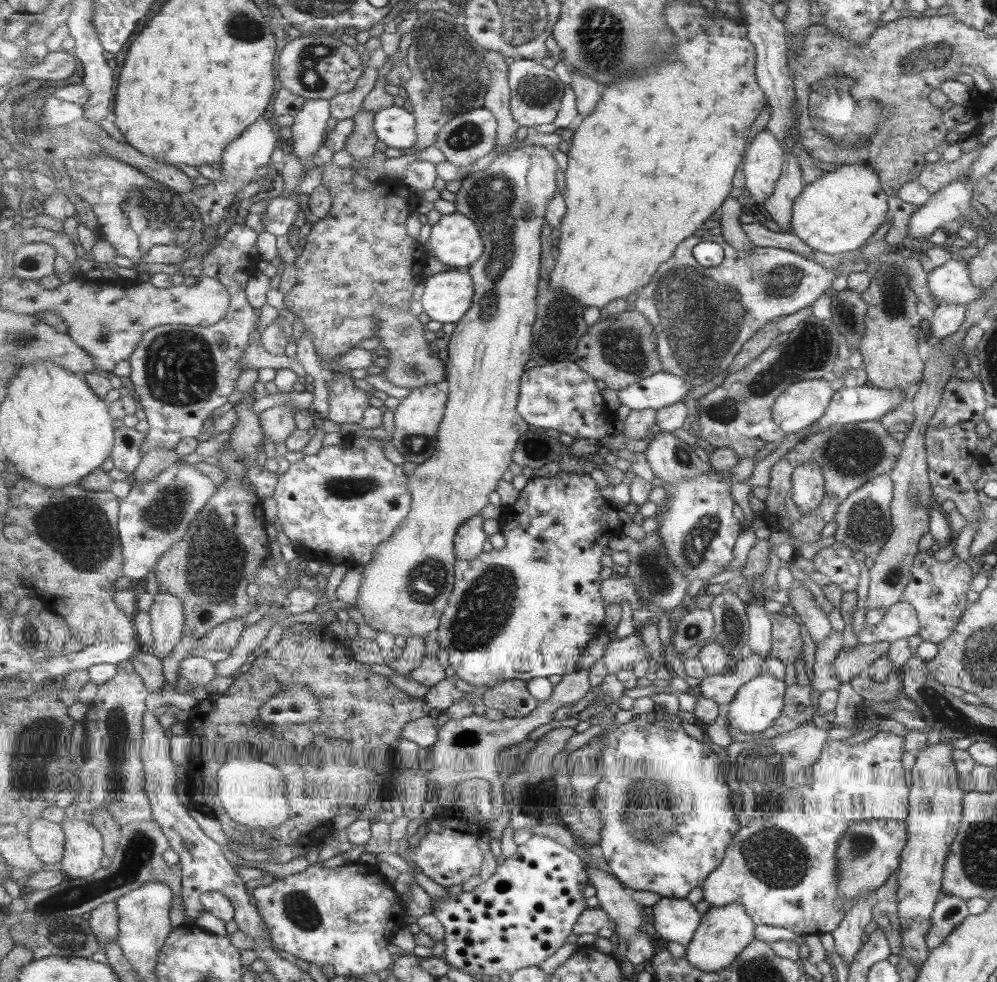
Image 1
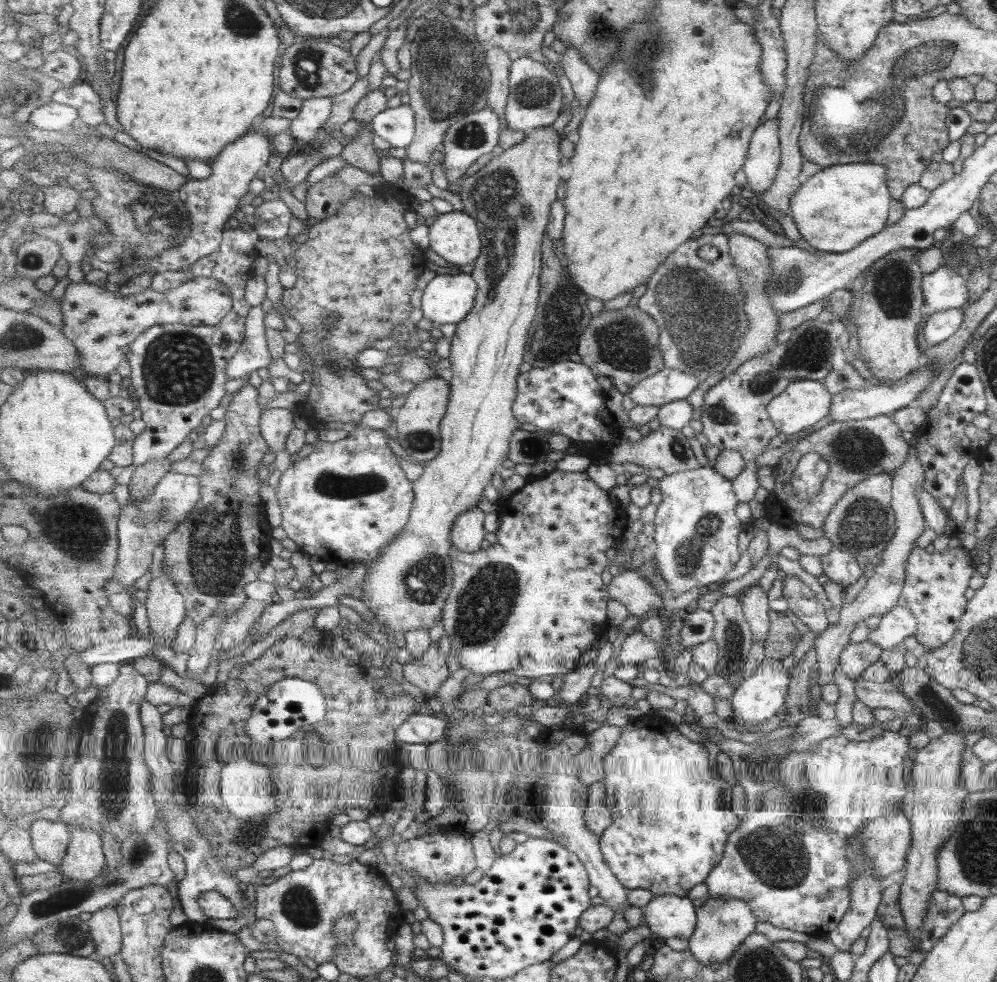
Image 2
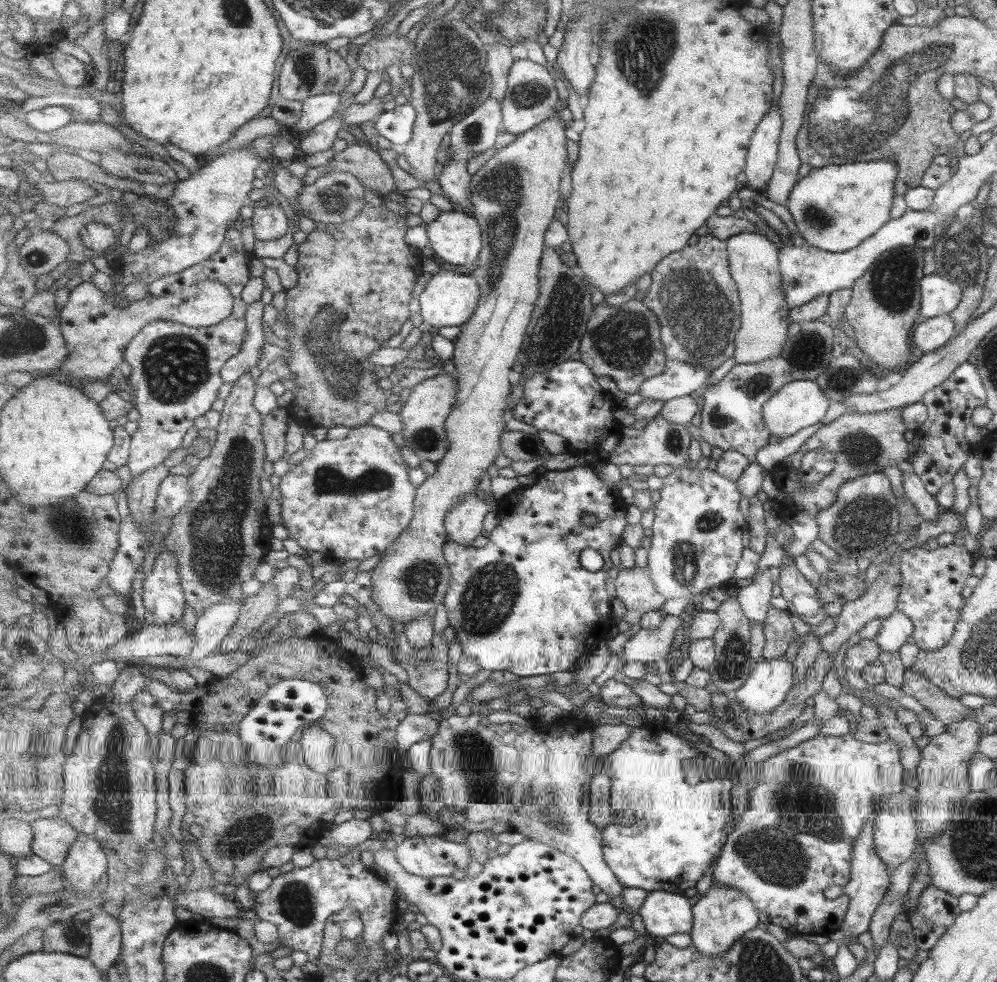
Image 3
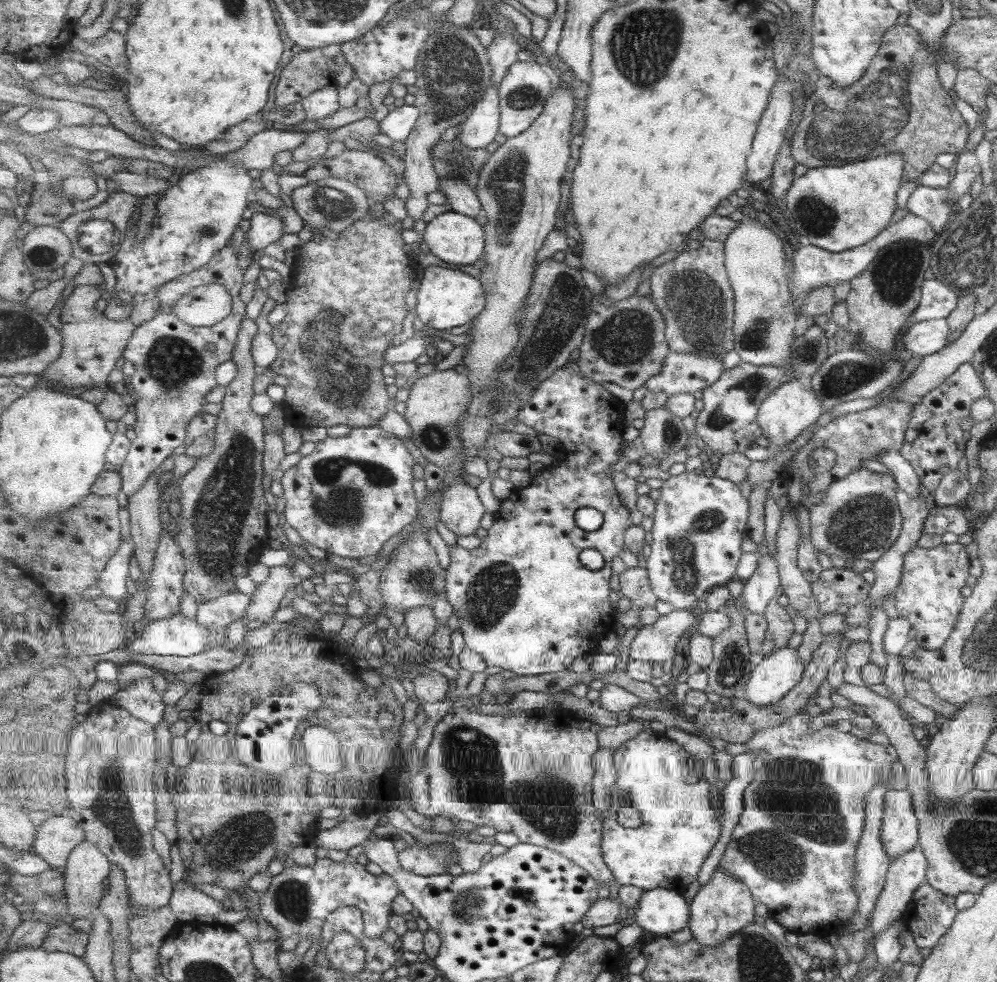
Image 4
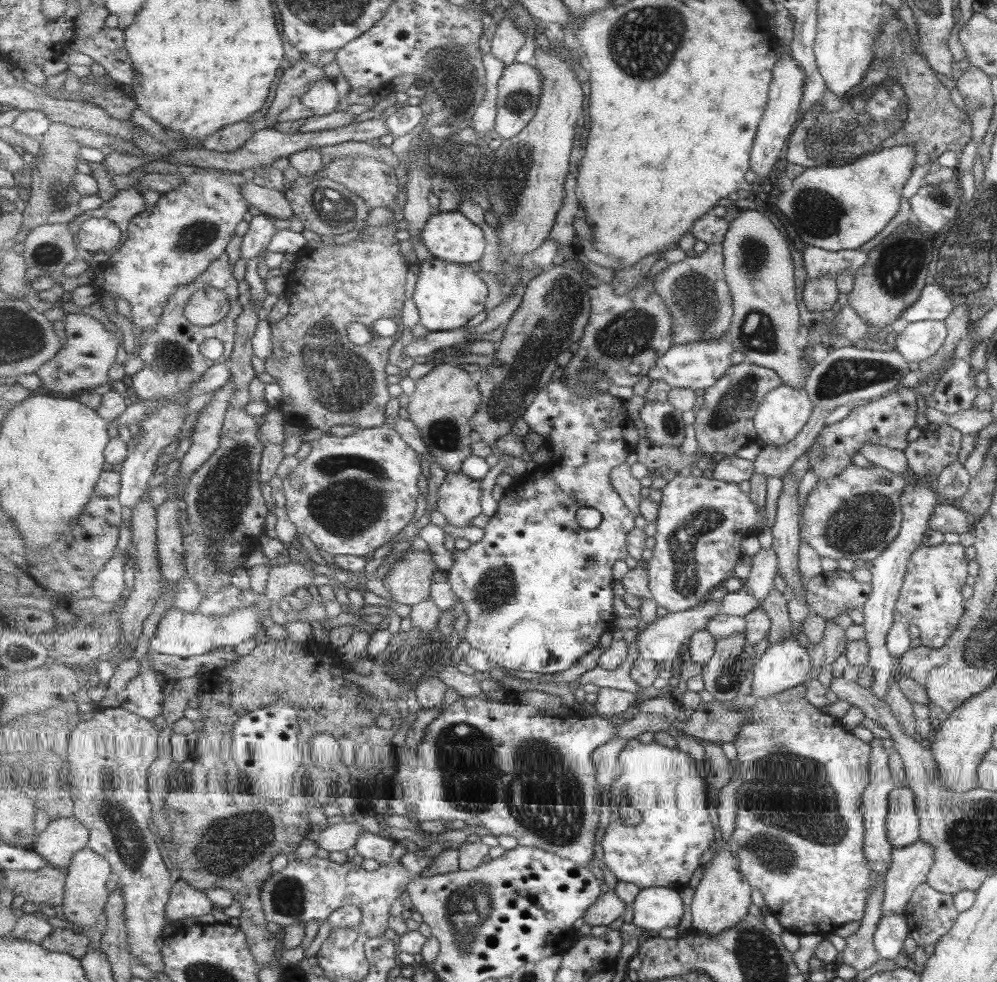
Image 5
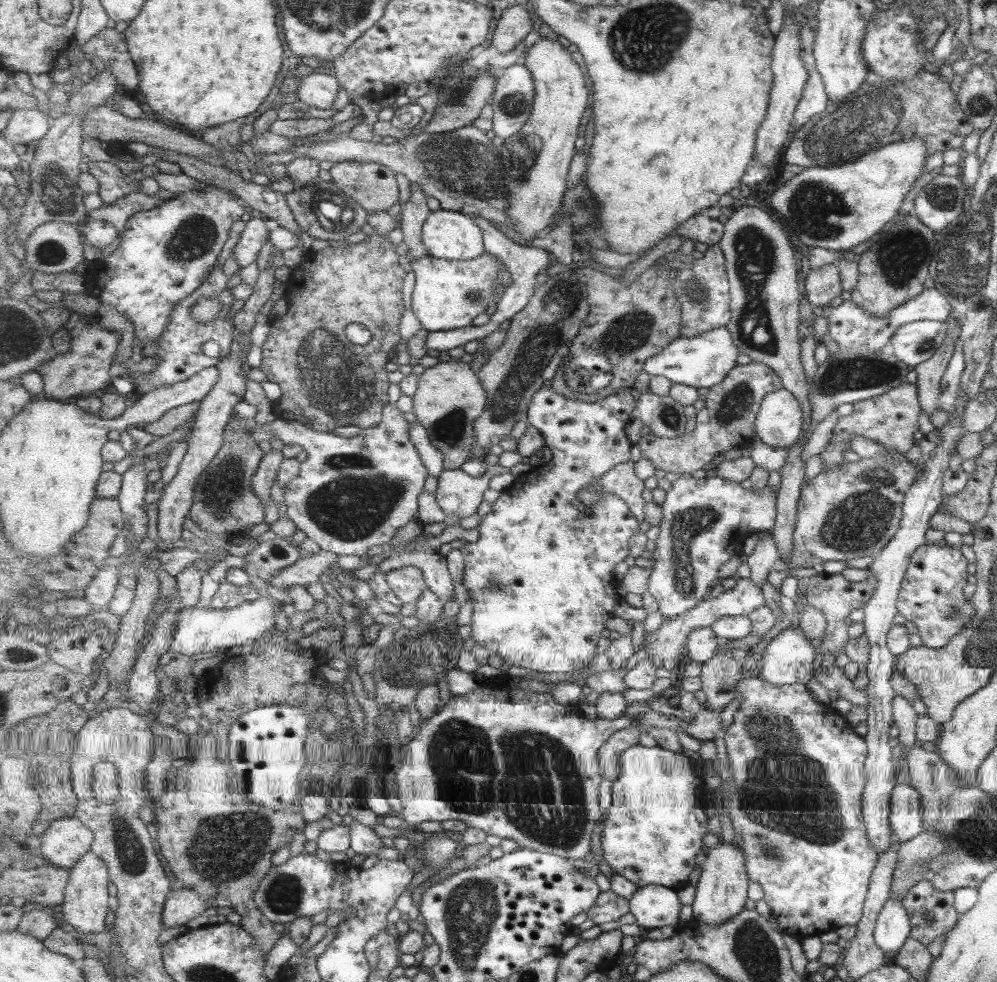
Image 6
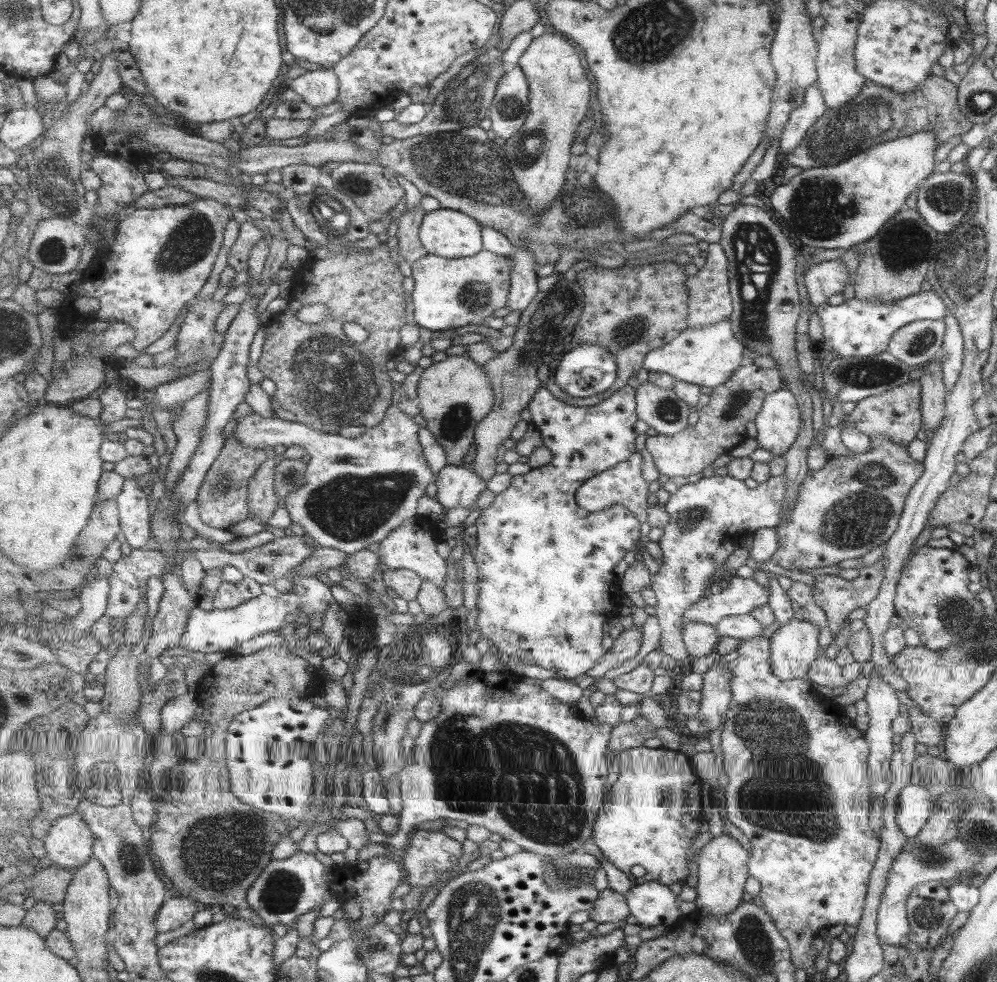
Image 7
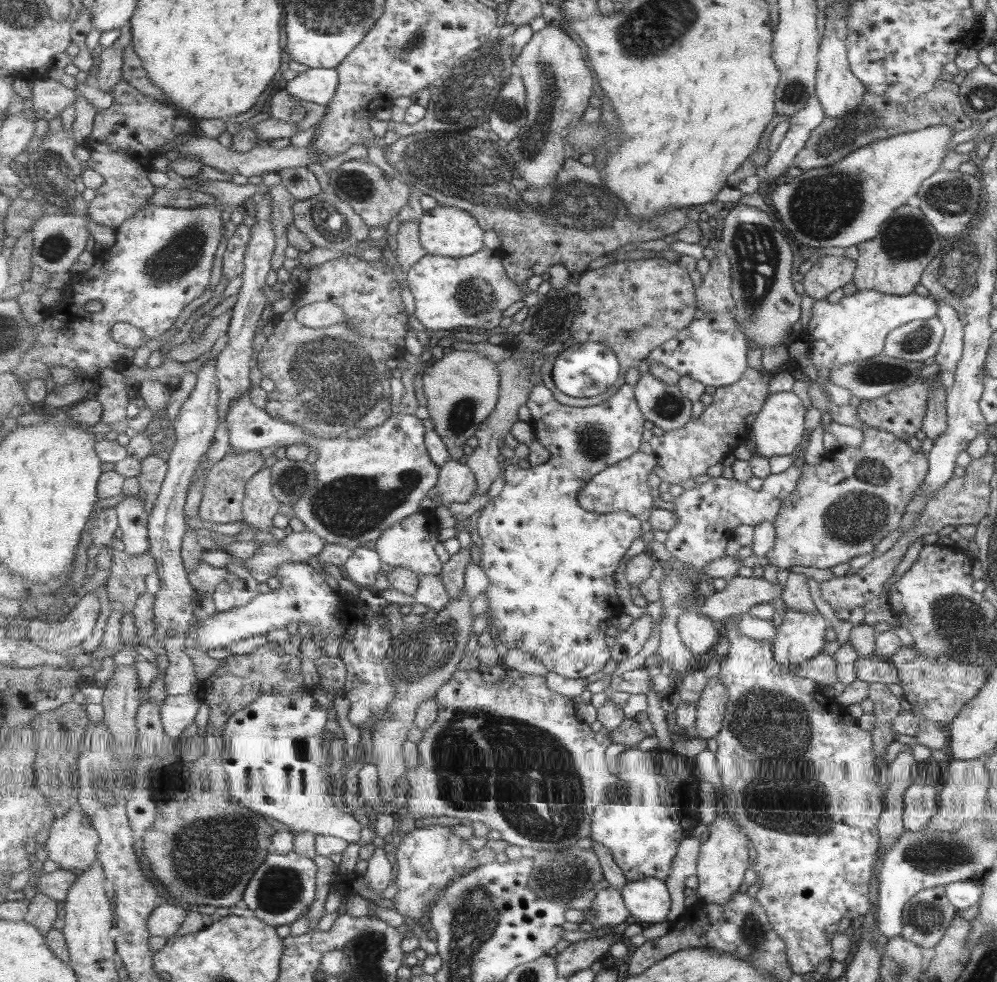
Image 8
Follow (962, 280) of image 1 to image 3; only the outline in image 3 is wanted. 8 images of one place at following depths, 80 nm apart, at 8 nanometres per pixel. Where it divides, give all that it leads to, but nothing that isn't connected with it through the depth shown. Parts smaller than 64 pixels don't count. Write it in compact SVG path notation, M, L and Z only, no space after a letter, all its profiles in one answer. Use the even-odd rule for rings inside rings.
M931 274L921 279L921 316L916 325L935 316L947 315L961 300L962 285L949 283L943 277Z

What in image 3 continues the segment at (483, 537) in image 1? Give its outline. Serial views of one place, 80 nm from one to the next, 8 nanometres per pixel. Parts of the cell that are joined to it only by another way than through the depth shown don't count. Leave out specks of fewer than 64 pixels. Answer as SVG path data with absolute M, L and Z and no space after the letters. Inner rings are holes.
M467 493L457 504L452 506L452 509L445 517L444 525L449 537L453 542L457 542L458 545L471 547L471 543L475 538L479 538L481 532L483 532L485 516L494 509L491 503L486 502L485 498L480 498L477 493Z

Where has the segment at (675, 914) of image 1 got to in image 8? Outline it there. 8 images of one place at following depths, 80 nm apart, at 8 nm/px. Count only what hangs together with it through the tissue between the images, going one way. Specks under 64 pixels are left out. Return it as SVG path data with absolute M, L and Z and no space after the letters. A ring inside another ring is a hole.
M659 878L629 881L621 891L630 914L638 924L667 922L671 912L671 896L665 881Z

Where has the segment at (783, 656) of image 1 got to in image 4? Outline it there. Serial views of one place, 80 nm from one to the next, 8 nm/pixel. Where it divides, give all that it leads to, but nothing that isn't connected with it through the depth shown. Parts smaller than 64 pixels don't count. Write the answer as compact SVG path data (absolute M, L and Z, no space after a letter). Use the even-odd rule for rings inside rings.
M767 605L764 615L768 620L769 626L761 653L767 656L775 649L787 645L787 640L789 640L789 637L793 633L793 623L789 615L787 615L784 606Z

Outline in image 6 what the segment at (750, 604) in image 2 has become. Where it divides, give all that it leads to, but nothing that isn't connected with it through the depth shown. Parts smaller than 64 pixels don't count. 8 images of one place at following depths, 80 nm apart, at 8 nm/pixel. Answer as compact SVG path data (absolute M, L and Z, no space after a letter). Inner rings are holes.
M771 533L767 538L761 538L756 542L756 547L751 555L747 556L747 561L752 568L752 578L755 584L761 588L769 576L769 572L777 569L781 551L775 544L774 534Z

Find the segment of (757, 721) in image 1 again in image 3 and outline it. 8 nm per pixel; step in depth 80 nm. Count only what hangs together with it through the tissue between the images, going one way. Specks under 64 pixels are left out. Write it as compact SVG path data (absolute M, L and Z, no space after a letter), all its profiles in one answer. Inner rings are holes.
M784 654L779 658L766 659L755 663L754 671L749 680L733 696L744 704L748 713L756 715L774 712L784 702L785 695L791 690L794 684L794 666L788 662Z

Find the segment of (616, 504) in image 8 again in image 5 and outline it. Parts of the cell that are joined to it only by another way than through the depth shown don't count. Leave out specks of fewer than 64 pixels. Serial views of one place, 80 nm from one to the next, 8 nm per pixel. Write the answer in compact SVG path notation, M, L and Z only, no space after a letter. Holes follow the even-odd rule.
M623 463L612 470L611 484L615 490L621 495L621 498L626 502L629 510L635 516L641 516L641 503L644 499L641 496L641 480L633 476L631 472L631 464Z

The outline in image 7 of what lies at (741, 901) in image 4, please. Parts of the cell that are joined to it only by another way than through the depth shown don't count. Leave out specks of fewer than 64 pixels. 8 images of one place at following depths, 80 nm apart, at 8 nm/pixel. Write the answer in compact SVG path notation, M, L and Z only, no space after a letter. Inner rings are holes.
M724 833L713 837L698 851L698 887L695 903L703 916L732 913L745 898L745 886L749 880L749 863L751 850L745 850L743 844L733 838L731 834Z

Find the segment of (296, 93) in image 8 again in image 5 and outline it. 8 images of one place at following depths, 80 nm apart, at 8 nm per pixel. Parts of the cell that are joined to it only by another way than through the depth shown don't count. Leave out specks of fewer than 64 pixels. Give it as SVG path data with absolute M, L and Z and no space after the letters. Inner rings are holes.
M328 77L320 78L303 94L301 100L303 104L313 109L315 115L334 113L340 100L337 80Z

